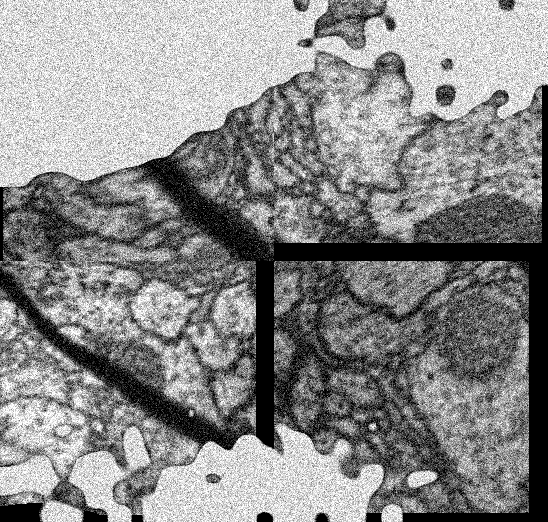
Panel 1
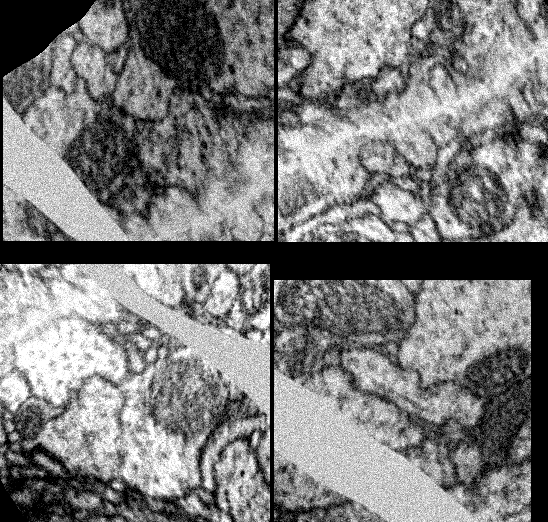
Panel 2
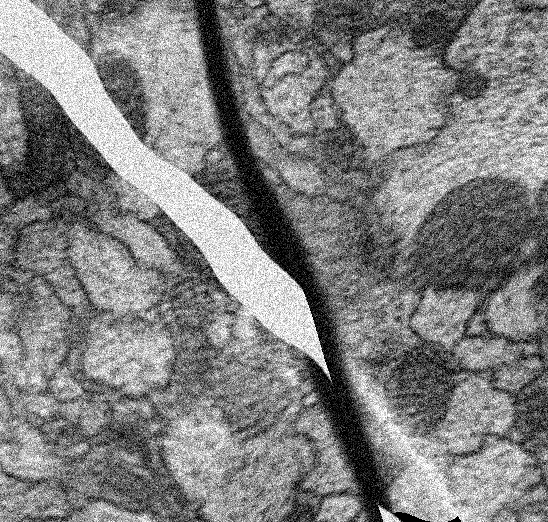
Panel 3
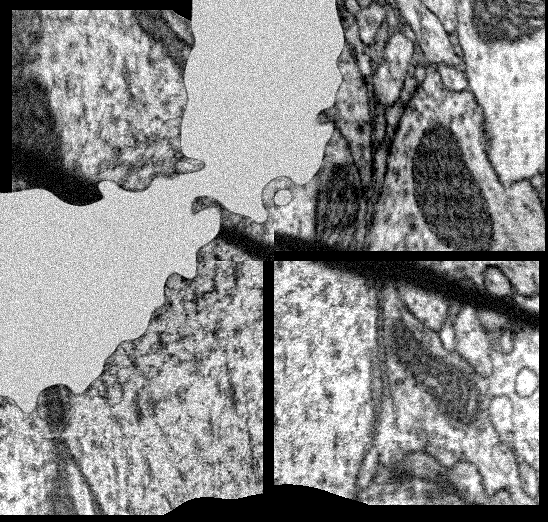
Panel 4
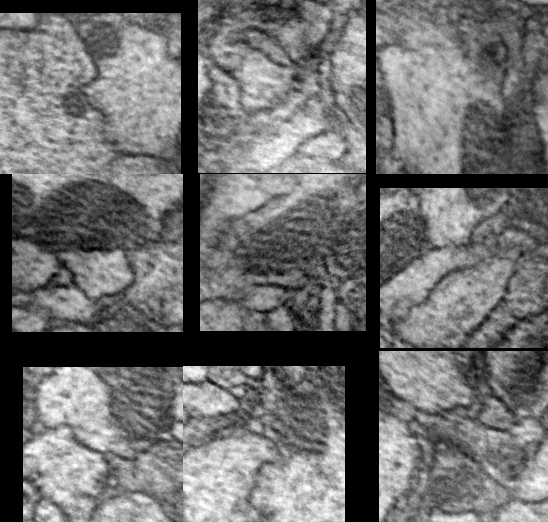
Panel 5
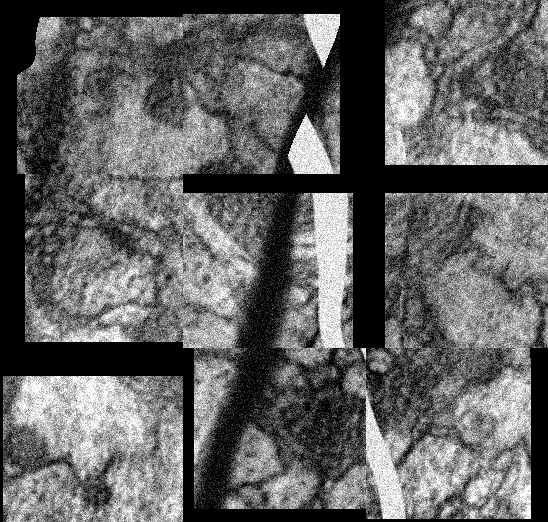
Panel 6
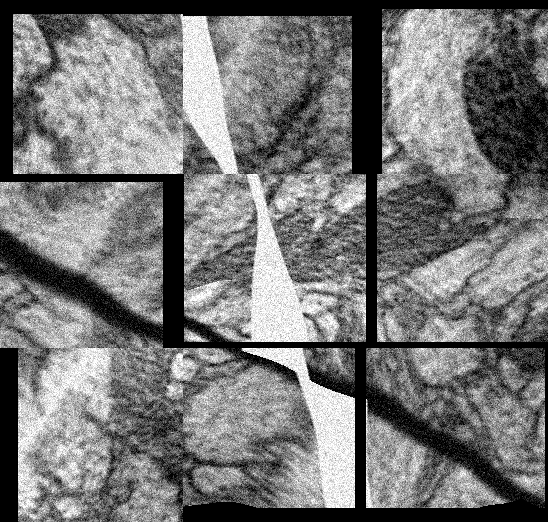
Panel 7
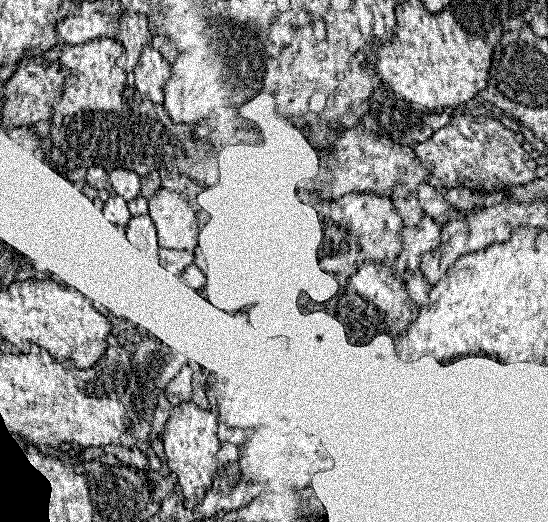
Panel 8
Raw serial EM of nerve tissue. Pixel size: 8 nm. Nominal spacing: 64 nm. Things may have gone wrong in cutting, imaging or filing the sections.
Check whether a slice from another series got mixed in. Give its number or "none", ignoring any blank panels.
4

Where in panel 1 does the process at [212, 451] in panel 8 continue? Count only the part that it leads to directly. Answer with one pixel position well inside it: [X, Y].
[345, 329]

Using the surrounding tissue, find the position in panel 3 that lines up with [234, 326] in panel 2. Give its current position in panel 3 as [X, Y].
[269, 351]

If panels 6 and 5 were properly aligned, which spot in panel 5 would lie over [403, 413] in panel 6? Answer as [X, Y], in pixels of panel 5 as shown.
[131, 445]

